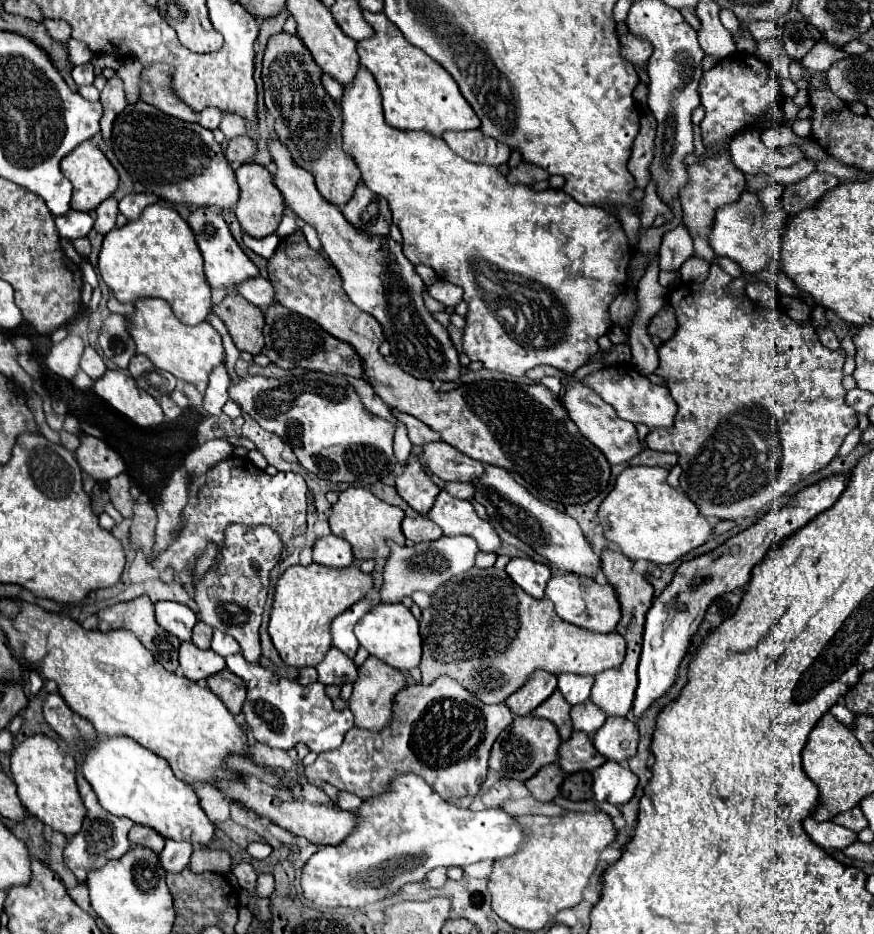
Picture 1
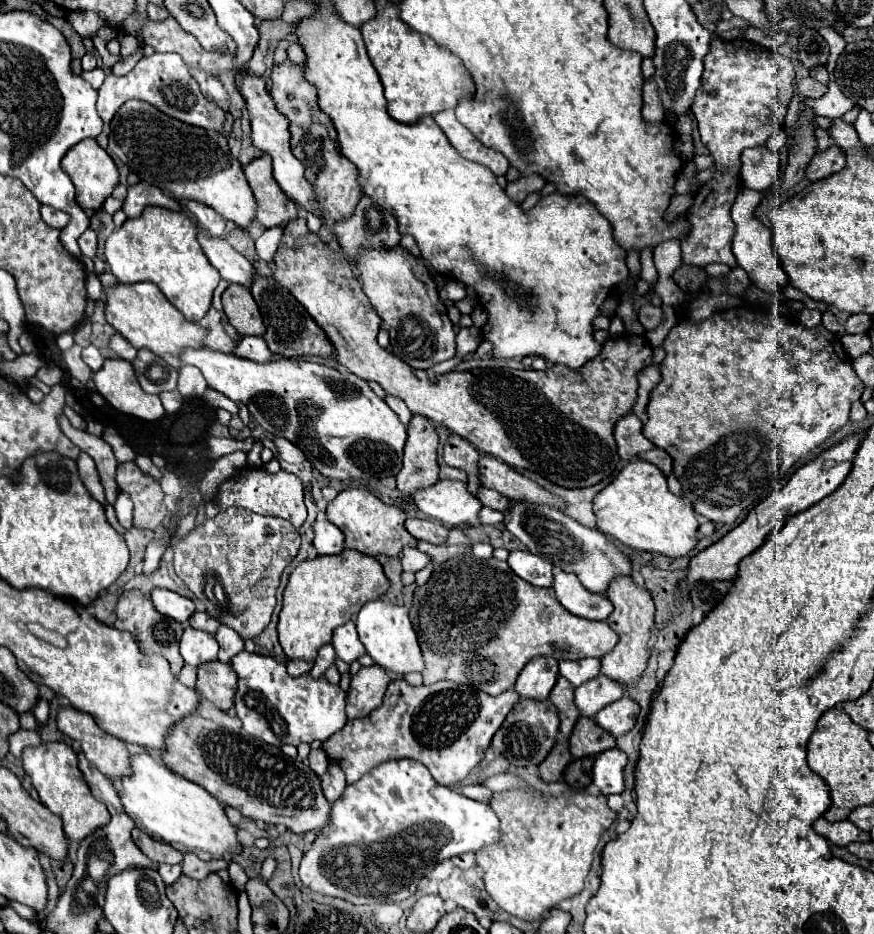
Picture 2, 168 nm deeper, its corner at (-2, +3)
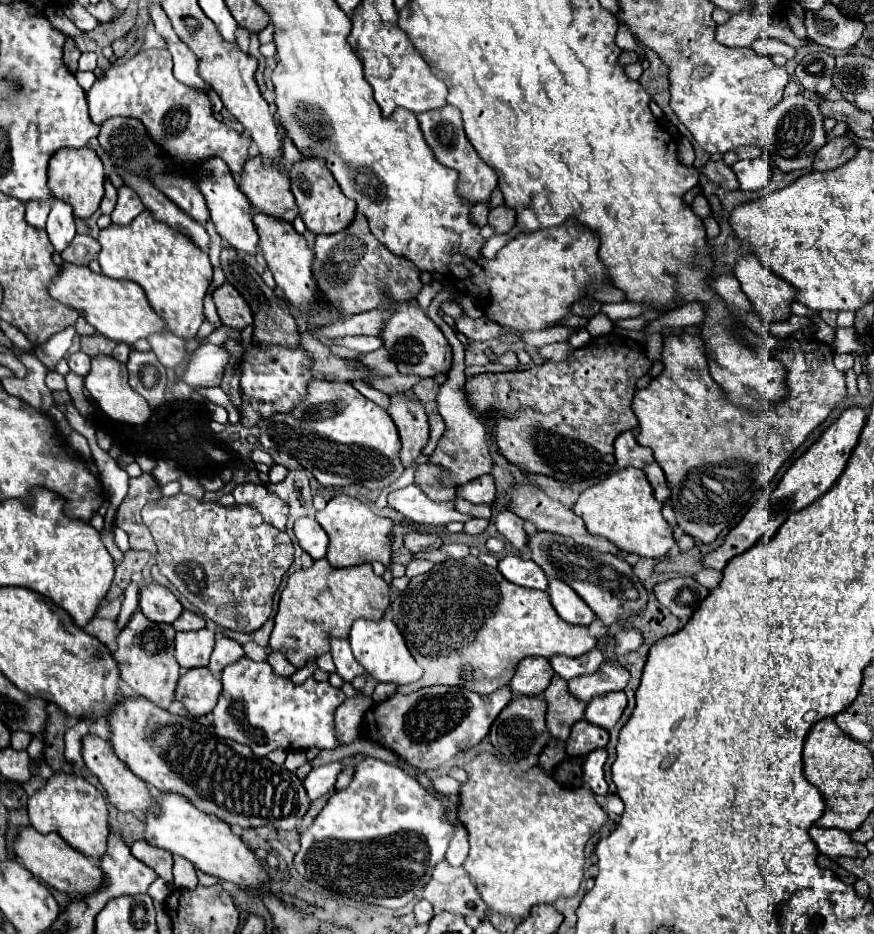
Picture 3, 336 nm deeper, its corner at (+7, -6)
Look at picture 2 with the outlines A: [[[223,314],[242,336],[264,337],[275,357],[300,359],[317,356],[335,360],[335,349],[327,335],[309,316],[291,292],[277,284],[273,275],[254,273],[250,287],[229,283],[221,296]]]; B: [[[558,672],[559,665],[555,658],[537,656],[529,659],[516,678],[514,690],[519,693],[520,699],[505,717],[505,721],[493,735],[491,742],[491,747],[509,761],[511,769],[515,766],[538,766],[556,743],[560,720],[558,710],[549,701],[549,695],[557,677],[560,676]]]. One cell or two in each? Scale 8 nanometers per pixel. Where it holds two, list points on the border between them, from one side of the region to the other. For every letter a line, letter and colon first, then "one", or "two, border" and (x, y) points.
A: two, border (249, 287), (248, 290), (260, 311), (262, 322), (265, 326), (264, 336)
B: two, border (520, 697), (534, 698), (548, 699)

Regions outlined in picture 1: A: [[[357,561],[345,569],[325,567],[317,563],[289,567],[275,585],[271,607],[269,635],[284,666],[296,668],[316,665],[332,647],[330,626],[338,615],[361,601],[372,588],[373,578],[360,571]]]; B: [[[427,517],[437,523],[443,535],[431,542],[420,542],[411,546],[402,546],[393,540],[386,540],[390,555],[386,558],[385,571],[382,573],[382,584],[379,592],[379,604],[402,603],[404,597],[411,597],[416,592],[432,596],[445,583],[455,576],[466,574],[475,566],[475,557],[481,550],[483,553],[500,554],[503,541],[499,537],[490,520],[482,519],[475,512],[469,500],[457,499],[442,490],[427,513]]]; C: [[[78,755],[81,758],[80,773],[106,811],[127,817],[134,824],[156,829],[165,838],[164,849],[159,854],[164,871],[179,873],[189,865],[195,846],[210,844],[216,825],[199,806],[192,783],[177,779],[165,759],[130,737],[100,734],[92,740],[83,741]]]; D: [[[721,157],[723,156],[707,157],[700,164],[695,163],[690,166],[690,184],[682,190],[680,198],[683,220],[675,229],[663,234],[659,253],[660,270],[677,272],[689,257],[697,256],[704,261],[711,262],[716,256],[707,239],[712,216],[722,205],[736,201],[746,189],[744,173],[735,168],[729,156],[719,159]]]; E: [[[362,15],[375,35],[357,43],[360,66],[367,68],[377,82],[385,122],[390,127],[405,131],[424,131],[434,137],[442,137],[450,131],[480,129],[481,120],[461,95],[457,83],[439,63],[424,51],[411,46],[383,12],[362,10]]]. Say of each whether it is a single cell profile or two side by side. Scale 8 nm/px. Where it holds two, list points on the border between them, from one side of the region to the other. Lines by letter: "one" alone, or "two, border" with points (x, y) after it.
A: one
B: two, border (444, 534), (468, 535), (476, 542), (480, 549)
C: two, border (165, 838), (184, 839), (195, 845)
D: two, border (683, 220), (692, 239), (693, 255)
E: one

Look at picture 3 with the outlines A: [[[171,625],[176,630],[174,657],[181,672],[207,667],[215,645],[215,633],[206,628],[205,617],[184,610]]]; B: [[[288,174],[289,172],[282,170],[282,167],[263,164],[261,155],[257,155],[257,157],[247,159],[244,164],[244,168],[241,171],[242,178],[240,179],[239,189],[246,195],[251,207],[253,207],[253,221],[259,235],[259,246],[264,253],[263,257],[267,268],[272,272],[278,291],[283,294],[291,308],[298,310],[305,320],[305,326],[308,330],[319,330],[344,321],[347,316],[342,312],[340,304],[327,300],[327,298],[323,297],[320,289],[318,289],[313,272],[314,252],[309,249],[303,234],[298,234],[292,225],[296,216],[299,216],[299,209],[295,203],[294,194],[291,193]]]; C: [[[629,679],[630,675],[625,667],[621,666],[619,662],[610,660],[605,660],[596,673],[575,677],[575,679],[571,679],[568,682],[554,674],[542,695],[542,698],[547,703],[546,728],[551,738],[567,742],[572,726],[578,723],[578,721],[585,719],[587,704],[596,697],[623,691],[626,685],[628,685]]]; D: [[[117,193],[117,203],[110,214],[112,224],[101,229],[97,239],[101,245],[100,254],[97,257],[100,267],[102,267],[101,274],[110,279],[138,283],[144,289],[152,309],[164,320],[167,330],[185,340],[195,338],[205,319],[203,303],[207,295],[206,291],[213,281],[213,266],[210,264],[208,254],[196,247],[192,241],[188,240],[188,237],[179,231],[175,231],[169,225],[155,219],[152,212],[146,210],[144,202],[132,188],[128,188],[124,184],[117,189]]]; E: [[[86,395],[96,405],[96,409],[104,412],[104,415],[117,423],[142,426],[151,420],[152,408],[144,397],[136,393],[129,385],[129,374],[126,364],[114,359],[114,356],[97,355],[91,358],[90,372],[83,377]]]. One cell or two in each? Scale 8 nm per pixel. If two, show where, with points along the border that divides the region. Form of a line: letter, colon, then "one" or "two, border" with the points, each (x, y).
A: two, border (205, 628), (190, 630), (176, 632)
B: two, border (254, 214), (262, 212), (291, 223)
C: two, border (567, 682), (567, 690), (586, 704)
D: two, border (145, 210), (127, 224), (112, 224)
E: one

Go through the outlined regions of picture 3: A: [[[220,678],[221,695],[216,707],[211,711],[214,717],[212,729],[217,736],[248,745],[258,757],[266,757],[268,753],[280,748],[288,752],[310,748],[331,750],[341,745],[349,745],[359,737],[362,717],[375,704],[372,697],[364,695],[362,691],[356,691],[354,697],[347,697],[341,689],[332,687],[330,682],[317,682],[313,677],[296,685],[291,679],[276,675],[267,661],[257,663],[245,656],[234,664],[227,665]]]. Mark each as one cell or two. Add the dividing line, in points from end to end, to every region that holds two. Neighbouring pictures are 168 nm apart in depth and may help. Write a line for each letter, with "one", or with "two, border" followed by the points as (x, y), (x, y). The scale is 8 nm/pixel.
A: two, border (346, 696), (333, 714), (335, 736), (341, 744)

